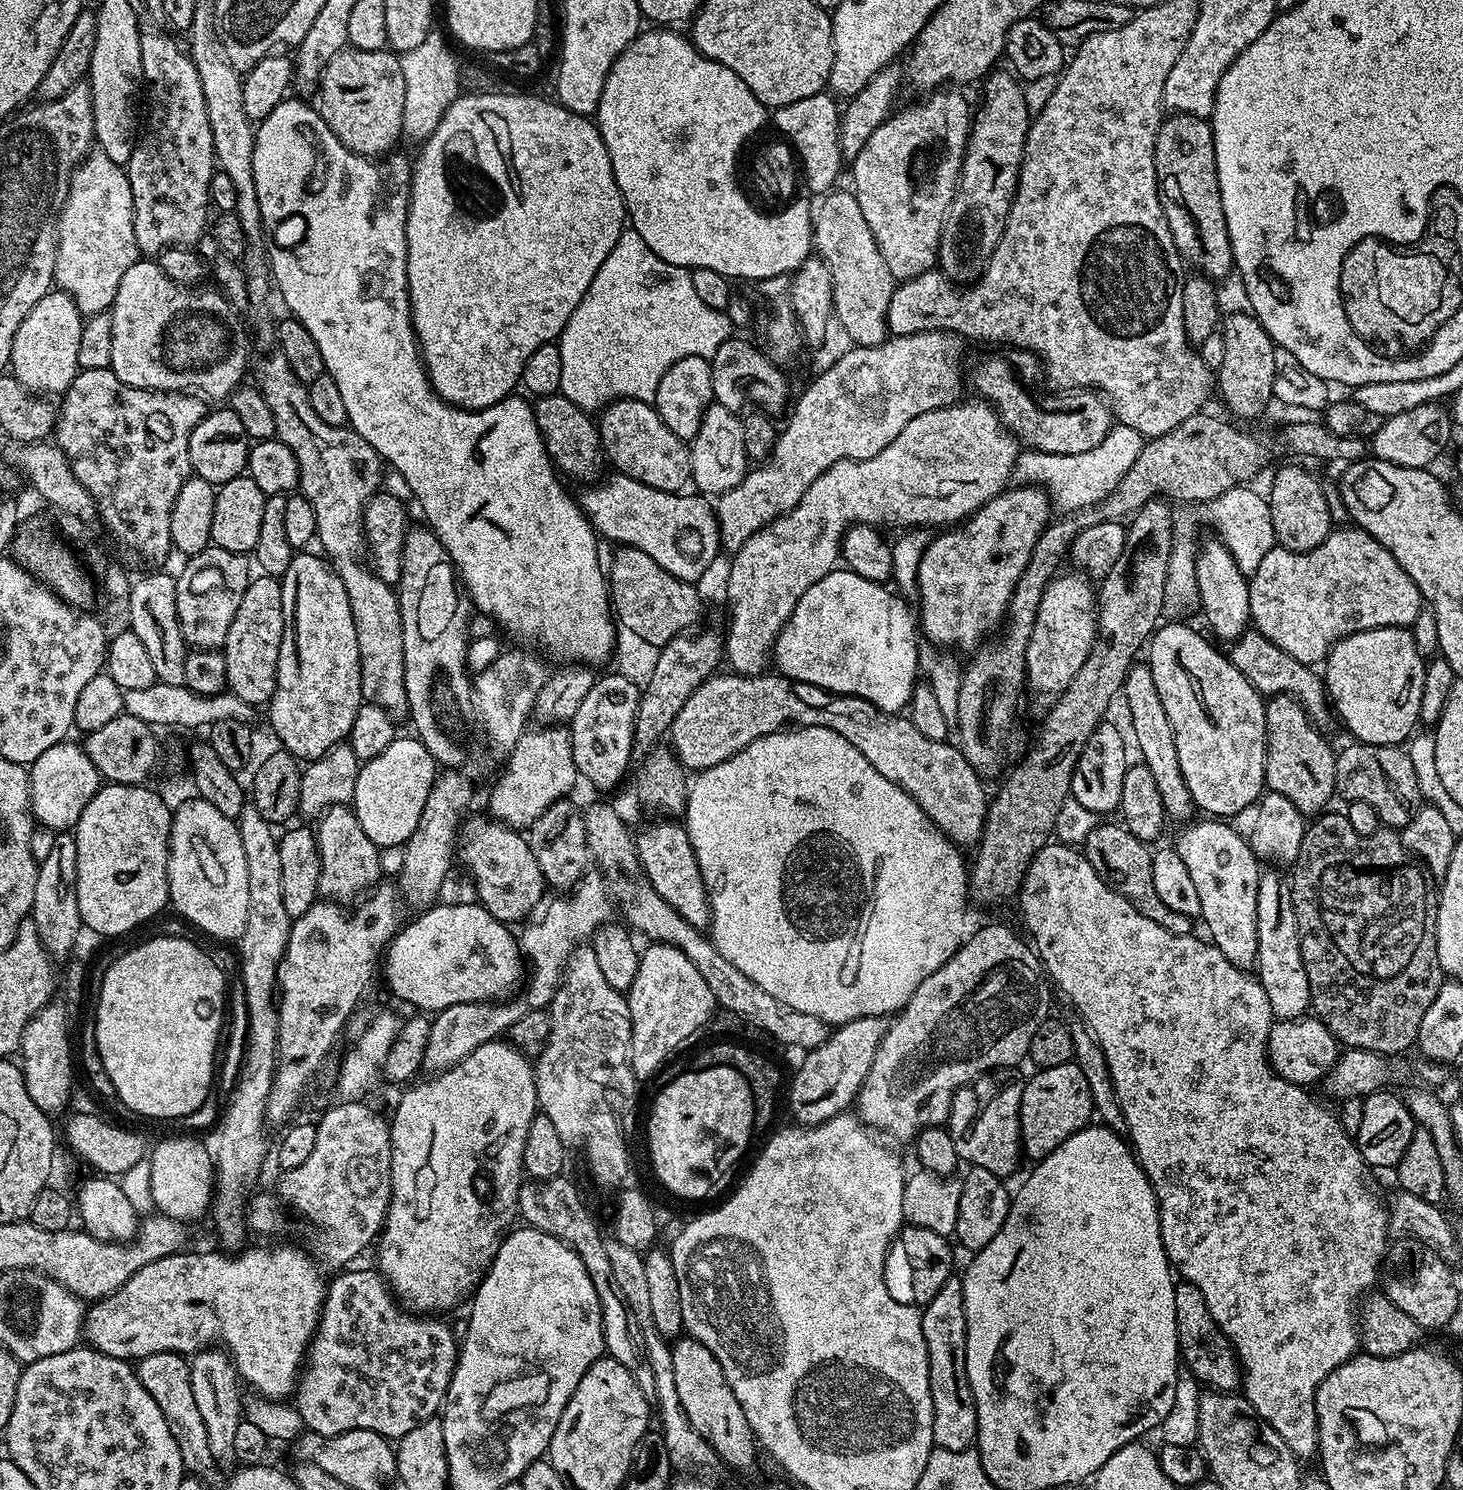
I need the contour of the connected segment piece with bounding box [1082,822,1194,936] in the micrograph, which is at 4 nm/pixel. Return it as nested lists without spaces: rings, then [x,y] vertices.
[[[1098,823],[1083,840],[1082,851],[1090,866],[1094,866],[1100,877],[1118,894],[1122,894],[1122,898],[1129,900],[1138,914],[1146,914],[1146,918],[1158,922],[1158,926],[1170,930],[1170,934],[1193,935],[1193,917],[1170,910],[1170,906],[1166,906],[1166,902],[1162,902],[1162,898],[1158,898],[1158,893],[1154,891],[1153,849],[1145,841],[1134,838],[1134,834],[1130,834],[1123,823],[1115,823]]]

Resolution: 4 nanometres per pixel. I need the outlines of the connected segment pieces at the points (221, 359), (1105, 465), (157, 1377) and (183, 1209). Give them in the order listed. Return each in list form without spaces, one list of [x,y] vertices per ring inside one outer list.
[[[148,258],[137,259],[134,266],[130,266],[130,270],[126,270],[126,274],[122,274],[122,282],[118,282],[118,294],[114,298],[110,315],[112,317],[112,329],[114,330],[114,350],[110,353],[112,359],[111,375],[115,379],[121,380],[124,384],[129,384],[135,388],[150,388],[157,392],[183,392],[185,394],[195,394],[205,401],[220,400],[216,402],[224,402],[231,397],[234,389],[241,387],[244,371],[248,368],[248,334],[244,330],[244,324],[240,321],[240,316],[232,301],[228,300],[223,292],[215,287],[201,287],[197,290],[192,286],[176,284],[167,274],[160,269],[159,263],[153,262]]]
[[[1117,423],[1106,434],[1106,438],[1102,438],[1094,450],[1086,450],[1086,454],[1055,456],[1033,451],[1029,460],[1027,455],[1017,456],[1015,475],[1025,476],[1029,485],[1043,488],[1051,503],[1061,508],[1061,513],[1076,512],[1079,508],[1088,508],[1091,504],[1105,500],[1116,489],[1118,482],[1122,482],[1126,470],[1134,466],[1134,458],[1138,458],[1145,443],[1145,437],[1140,436],[1138,430],[1130,430],[1130,426]]]
[[[159,1352],[144,1356],[135,1365],[136,1377],[146,1386],[146,1394],[158,1402],[158,1410],[162,1410],[162,1418],[166,1418],[166,1426],[170,1426],[170,1434],[174,1434],[174,1442],[178,1442],[178,1450],[182,1454],[185,1469],[200,1470],[205,1463],[211,1461],[210,1442],[206,1440],[206,1425],[202,1423],[202,1414],[198,1414],[198,1406],[194,1402],[194,1389],[190,1386],[189,1361],[179,1352]]]
[[[183,1134],[166,1138],[151,1149],[151,1198],[153,1207],[163,1216],[191,1222],[211,1209],[214,1198],[215,1165],[207,1145],[197,1137]]]

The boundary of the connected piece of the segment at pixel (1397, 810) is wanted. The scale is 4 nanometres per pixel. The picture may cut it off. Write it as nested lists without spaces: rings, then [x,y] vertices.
[[[1348,742],[1348,745],[1346,745],[1344,749],[1339,749],[1339,751],[1336,752],[1336,790],[1341,797],[1343,795],[1345,796],[1345,801],[1351,802],[1353,800],[1357,800],[1358,802],[1366,802],[1369,806],[1374,806],[1374,810],[1378,814],[1381,825],[1388,830],[1399,830],[1405,828],[1405,826],[1408,825],[1414,818],[1416,811],[1418,811],[1422,806],[1418,777],[1414,772],[1413,763],[1408,757],[1407,751],[1405,751],[1403,747],[1395,744],[1362,744],[1359,742]]]

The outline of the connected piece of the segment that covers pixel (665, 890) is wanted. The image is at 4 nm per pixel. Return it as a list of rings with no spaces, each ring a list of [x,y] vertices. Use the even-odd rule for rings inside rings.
[[[656,818],[639,833],[635,833],[636,858],[639,867],[648,875],[647,883],[658,895],[690,926],[704,930],[712,923],[712,911],[708,901],[708,887],[704,884],[702,870],[698,866],[698,858],[694,854],[694,846],[688,837],[687,827],[672,818]]]

